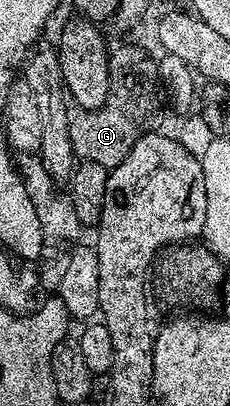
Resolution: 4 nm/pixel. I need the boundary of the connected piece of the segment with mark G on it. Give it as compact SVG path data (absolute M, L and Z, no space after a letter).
M133 46L123 47L121 54L121 90L117 90L117 88L110 89L107 100L97 110L82 110L80 108L71 108L67 112L67 132L71 132L71 144L73 145L73 153L82 162L94 162L95 164L103 164L104 166L110 168L117 166L120 162L122 162L122 160L125 159L127 152L131 152L131 148L135 144L135 140L139 140L142 134L146 133L148 126L145 125L147 125L148 122L152 120L153 113L155 113L156 110L161 106L160 100L157 99L157 90L159 94L159 87L161 86L161 74L159 71L157 71L158 59L156 57L152 58L152 56L149 55L145 50L136 50L136 48Z

